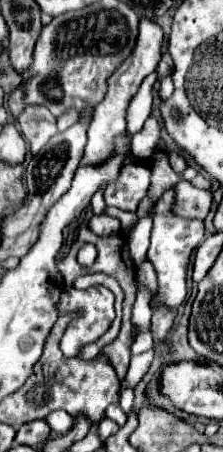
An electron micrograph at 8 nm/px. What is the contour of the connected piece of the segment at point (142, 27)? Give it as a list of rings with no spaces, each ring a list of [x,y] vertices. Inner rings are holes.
[[[140,17],[138,39],[136,39],[136,45],[132,49],[132,55],[128,59],[124,59],[116,67],[116,71],[108,77],[108,91],[106,91],[104,99],[94,109],[94,119],[92,119],[90,127],[88,127],[88,143],[86,143],[82,163],[102,163],[102,159],[112,155],[112,149],[114,149],[112,139],[114,139],[114,135],[126,133],[126,121],[124,121],[126,103],[130,103],[130,95],[134,95],[134,91],[138,89],[138,83],[142,83],[142,79],[156,69],[156,65],[160,61],[162,41],[164,41],[164,33],[162,33],[160,25],[156,25],[148,17]]]

